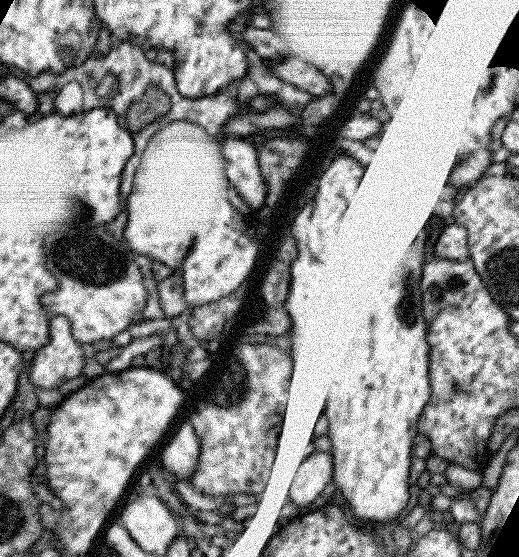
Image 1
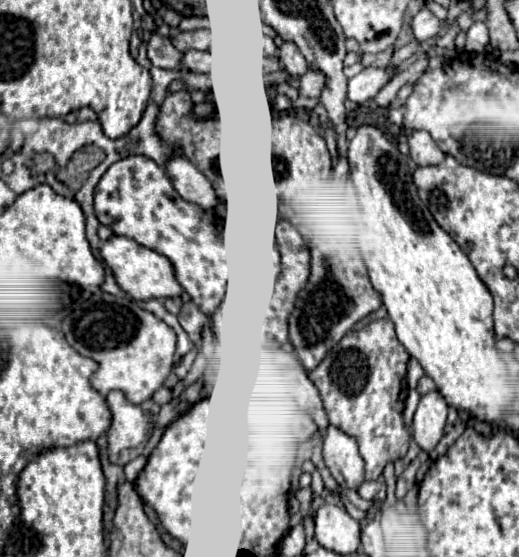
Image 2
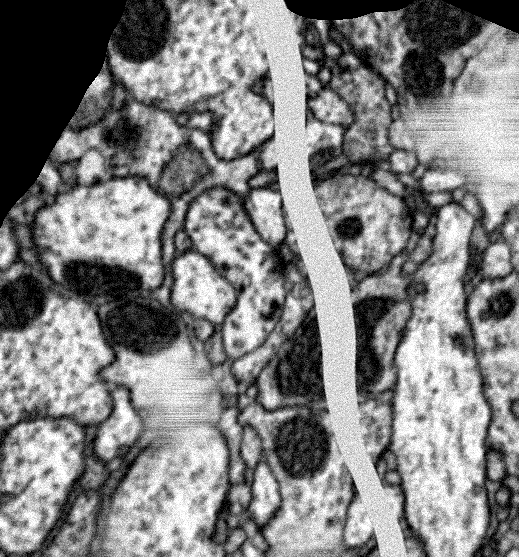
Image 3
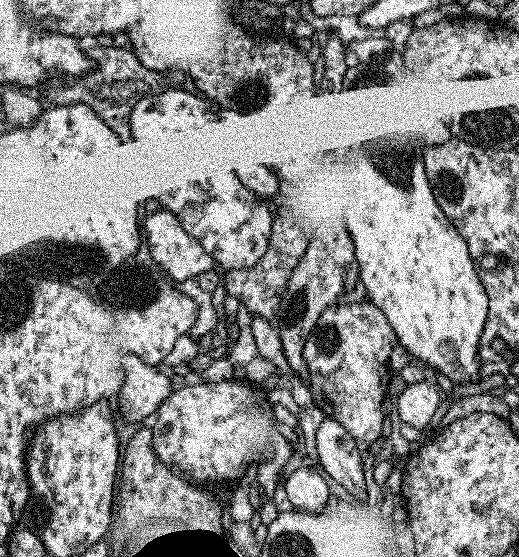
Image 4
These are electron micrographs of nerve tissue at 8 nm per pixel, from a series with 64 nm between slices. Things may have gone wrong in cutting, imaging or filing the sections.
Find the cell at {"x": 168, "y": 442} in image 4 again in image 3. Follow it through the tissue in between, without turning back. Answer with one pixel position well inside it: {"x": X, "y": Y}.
{"x": 162, "y": 514}

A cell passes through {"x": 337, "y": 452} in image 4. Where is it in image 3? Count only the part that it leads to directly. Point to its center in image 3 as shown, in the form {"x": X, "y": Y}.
{"x": 265, "y": 503}

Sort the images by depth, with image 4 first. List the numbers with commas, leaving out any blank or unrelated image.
4, 2, 1, 3

